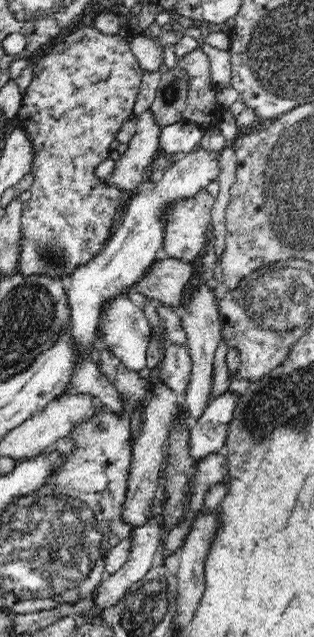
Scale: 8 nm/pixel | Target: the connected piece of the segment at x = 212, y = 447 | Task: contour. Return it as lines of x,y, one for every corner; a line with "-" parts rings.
225,392
211,400
199,420
191,422
189,428
190,456
201,461
211,453
222,452
225,445
226,429
233,419
239,394

